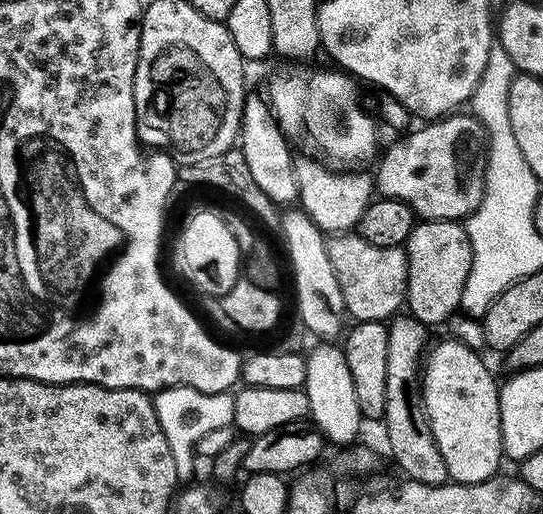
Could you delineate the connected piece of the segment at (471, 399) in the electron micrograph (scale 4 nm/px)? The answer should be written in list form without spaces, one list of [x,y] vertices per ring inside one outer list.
[[[459,340],[452,342],[440,342],[436,347],[431,347],[430,353],[426,358],[426,365],[422,370],[422,393],[424,396],[424,409],[428,411],[428,422],[432,425],[434,438],[438,448],[442,452],[442,460],[448,469],[448,477],[453,482],[485,482],[488,478],[497,477],[500,466],[500,458],[505,457],[504,441],[502,440],[502,420],[500,419],[500,386],[492,379],[492,374],[488,371],[488,366],[479,358],[477,351]]]

